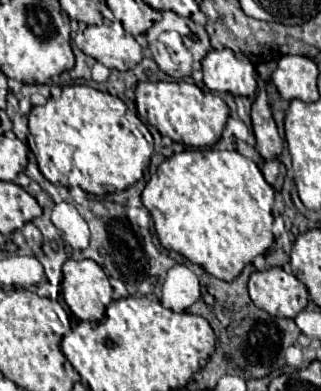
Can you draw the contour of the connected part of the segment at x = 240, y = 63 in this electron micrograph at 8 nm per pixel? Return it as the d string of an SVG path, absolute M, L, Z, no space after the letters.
M210 50L202 60L204 84L214 92L232 92L234 96L254 98L254 66L242 52Z

